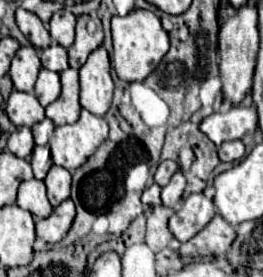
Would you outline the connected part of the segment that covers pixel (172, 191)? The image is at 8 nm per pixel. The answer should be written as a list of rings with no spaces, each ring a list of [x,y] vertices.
[[[177,171],[177,173],[171,177],[171,181],[163,187],[163,191],[161,191],[161,201],[163,201],[163,205],[173,207],[173,205],[181,199],[185,185],[187,185],[185,175],[183,175],[181,171]]]

